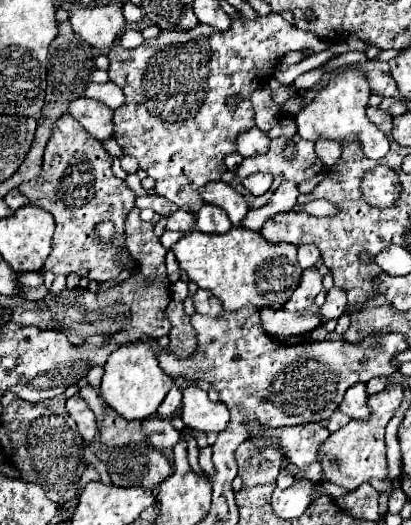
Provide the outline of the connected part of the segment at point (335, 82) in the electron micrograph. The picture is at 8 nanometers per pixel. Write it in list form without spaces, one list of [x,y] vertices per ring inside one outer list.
[[[356,66],[346,68],[336,78],[332,78],[322,90],[318,90],[316,98],[296,114],[294,120],[298,126],[298,134],[312,142],[316,142],[320,138],[330,138],[330,140],[338,140],[338,142],[360,140],[362,150],[368,158],[384,158],[390,148],[388,138],[366,116],[368,96],[370,96],[370,86],[366,82],[364,72]]]

